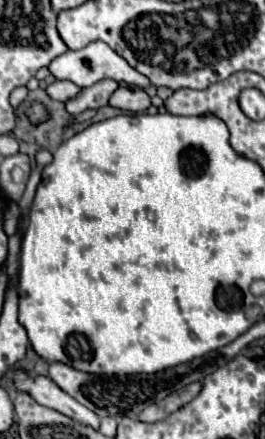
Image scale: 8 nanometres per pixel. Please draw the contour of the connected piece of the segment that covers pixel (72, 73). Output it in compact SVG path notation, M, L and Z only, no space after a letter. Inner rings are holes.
M94 41L90 43L88 47L84 49L78 49L78 51L66 51L62 53L60 57L56 57L50 65L48 65L50 73L56 77L56 79L66 79L66 81L72 81L76 83L78 87L86 89L86 87L92 87L94 83L102 81L102 79L114 79L118 83L126 83L126 85L132 85L132 87L148 87L150 81L140 75L136 69L132 69L118 53L114 53L108 45L104 45L102 41Z

